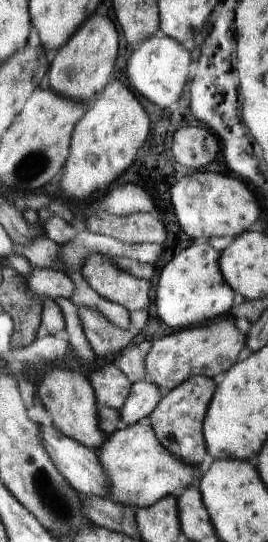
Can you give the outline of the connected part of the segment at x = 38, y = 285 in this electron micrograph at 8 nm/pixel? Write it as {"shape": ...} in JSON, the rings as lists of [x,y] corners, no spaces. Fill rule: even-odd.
{"shape":[[[30,269],[26,274],[26,285],[33,292],[43,294],[47,299],[64,297],[70,300],[75,293],[69,275],[57,270]]]}

